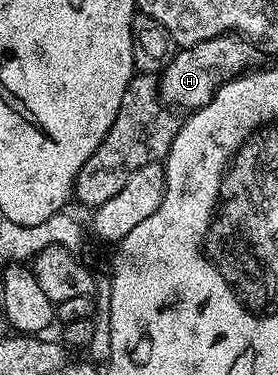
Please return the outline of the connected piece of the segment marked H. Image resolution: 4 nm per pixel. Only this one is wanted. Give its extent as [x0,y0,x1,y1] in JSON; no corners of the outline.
[158,33,259,113]

